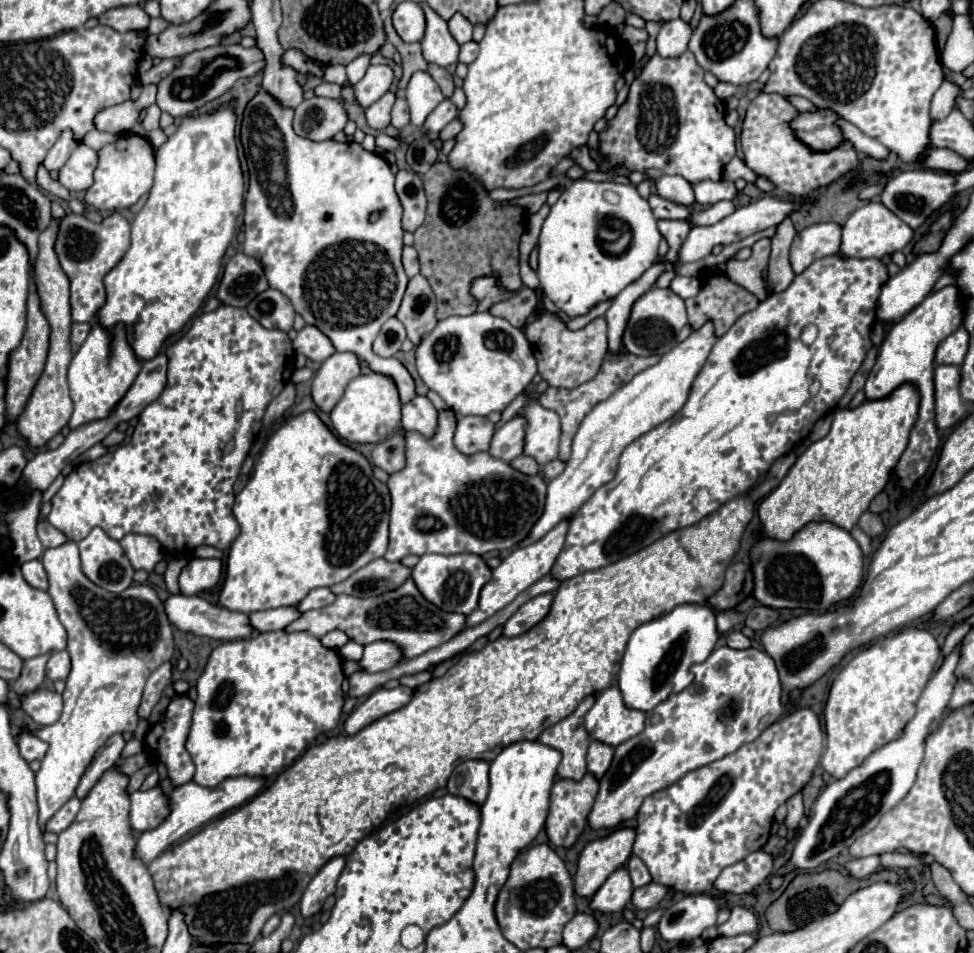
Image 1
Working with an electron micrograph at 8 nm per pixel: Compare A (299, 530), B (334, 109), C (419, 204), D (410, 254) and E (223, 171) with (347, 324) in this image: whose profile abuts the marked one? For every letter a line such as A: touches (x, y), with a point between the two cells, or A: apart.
A: apart
B: touches (303, 136)
C: touches (399, 203)
D: touches (402, 263)
E: touches (243, 202)

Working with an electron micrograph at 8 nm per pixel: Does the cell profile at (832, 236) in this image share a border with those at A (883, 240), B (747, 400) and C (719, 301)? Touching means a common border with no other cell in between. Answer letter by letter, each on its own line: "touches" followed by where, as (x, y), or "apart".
A: touches (840, 239)
B: touches (814, 261)
C: apart

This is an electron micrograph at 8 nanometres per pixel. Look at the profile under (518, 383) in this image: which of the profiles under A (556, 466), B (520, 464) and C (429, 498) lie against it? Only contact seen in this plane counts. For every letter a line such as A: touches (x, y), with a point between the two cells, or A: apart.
A: apart
B: apart
C: touches (454, 412)

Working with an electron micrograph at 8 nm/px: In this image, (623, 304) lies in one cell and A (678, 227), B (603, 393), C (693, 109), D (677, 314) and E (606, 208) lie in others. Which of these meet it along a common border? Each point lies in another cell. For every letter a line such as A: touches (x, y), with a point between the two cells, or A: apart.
A: touches (667, 263)
B: touches (614, 351)
C: apart
D: touches (629, 314)
E: touches (636, 279)

